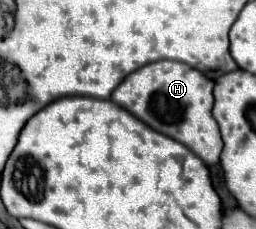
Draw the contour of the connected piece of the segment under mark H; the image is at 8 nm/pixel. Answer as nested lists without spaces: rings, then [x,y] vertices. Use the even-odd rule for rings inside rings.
[[[160,60],[130,74],[112,92],[112,100],[142,120],[146,126],[188,146],[206,166],[214,166],[220,160],[222,138],[220,128],[212,118],[212,88],[214,82],[192,66],[174,60]]]

